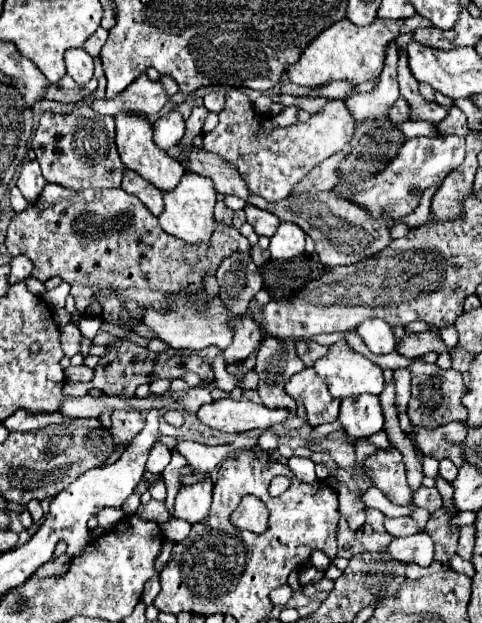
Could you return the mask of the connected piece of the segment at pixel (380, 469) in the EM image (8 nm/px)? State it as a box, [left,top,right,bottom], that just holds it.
[364,446,412,504]

